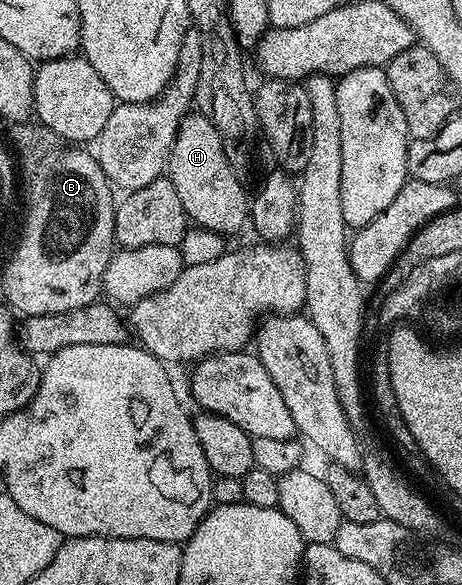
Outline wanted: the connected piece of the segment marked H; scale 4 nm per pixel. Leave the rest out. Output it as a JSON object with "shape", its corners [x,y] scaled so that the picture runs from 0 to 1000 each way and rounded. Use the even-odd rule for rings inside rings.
{"shape":[[[411,193],[392,202],[392,212],[383,222],[379,241],[366,256],[361,280],[361,304],[379,316],[379,330],[387,330],[387,344],[396,344],[396,357],[403,369],[424,386],[446,388],[450,395],[481,405],[498,405],[541,373],[541,335],[530,335],[522,321],[515,294],[491,275],[491,262],[483,262],[483,241],[465,221],[465,214],[448,198],[433,193]]]}

